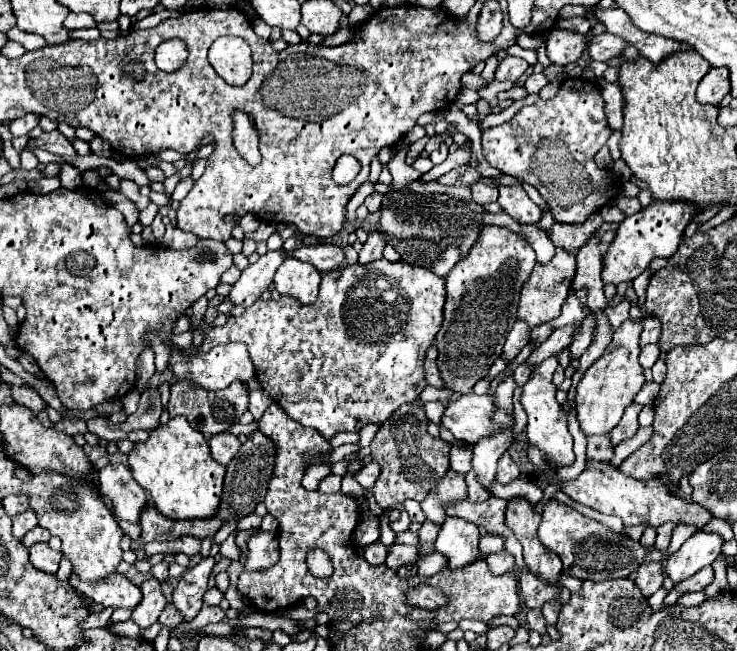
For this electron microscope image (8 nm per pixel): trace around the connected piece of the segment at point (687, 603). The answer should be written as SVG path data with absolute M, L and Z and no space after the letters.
M686 593L686 595L682 595L676 601L676 605L680 605L680 607L694 607L694 605L700 605L702 601L706 601L704 593Z

